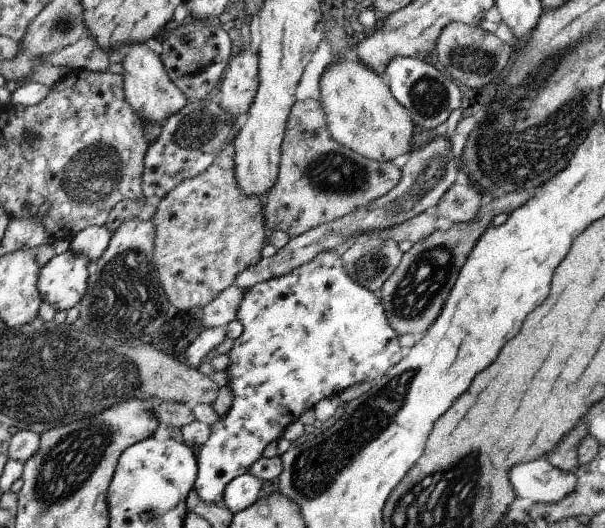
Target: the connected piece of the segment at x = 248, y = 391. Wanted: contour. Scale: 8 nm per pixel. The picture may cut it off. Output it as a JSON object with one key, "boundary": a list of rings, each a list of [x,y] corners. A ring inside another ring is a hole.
{"boundary":[[[322,251],[312,261],[305,263],[298,269],[294,269],[292,273],[288,273],[284,277],[278,277],[278,279],[272,278],[268,281],[257,283],[254,287],[246,290],[237,313],[237,319],[242,323],[243,331],[240,337],[234,340],[234,347],[230,349],[230,353],[227,353],[228,357],[230,357],[230,365],[225,370],[234,400],[227,414],[216,421],[214,425],[211,425],[208,441],[195,450],[198,466],[195,490],[204,503],[221,505],[228,485],[238,476],[248,472],[250,467],[254,465],[254,462],[263,457],[262,451],[266,449],[266,445],[272,443],[274,439],[279,440],[288,425],[298,420],[308,409],[313,409],[320,400],[340,394],[344,389],[352,387],[352,385],[360,385],[360,383],[366,383],[366,381],[376,381],[379,378],[384,378],[387,371],[403,358],[405,349],[400,346],[396,330],[388,323],[380,296],[372,293],[366,287],[362,287],[357,281],[354,281],[354,278],[350,277],[350,274],[345,270],[345,262],[342,261],[343,255],[343,251]]]}

